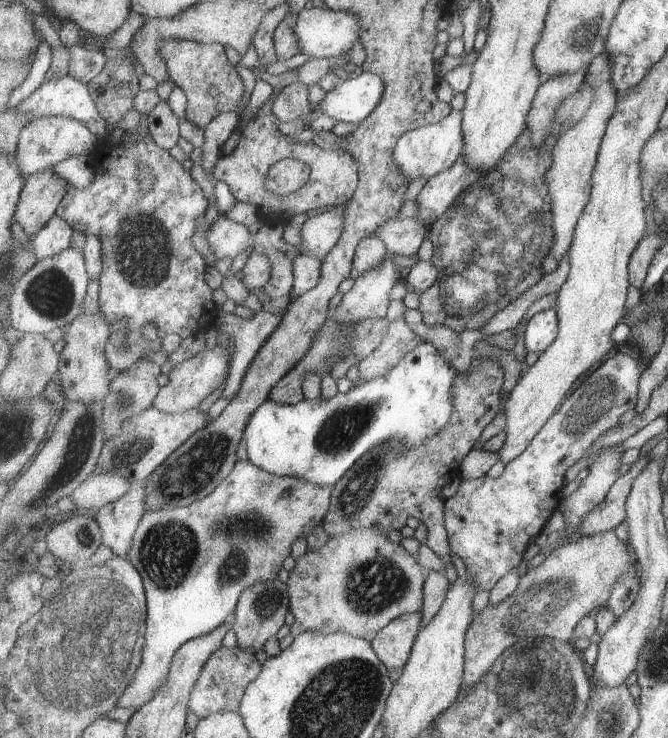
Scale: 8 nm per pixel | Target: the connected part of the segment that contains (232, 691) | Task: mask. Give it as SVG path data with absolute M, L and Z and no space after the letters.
M239 646L221 647L205 664L200 680L193 688L189 708L200 719L216 712L238 712L245 691L260 677L262 670L263 665L257 660L255 652L245 652Z

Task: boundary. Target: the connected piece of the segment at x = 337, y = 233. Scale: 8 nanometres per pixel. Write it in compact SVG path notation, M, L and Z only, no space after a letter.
M345 205L329 208L323 214L310 217L302 226L303 253L324 259L341 240L345 225Z

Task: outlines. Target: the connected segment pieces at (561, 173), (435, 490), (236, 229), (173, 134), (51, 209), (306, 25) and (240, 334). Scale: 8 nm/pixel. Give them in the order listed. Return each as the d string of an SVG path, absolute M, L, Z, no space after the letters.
M609 52L601 53L599 57L594 58L588 66L588 70L587 80L584 84L587 88L593 88L593 92L595 92L593 104L581 122L577 122L575 126L567 126L562 131L557 131L559 142L553 148L553 166L547 174L551 200L553 200L553 228L556 231L549 256L559 262L570 251L578 222L592 196L593 171L596 169L598 154L609 121L617 112L617 101L620 97L617 87L613 84L613 59Z
M474 356L469 374L465 376L465 374L457 373L456 385L453 386L453 406L456 407L456 412L453 413L452 421L435 438L429 438L423 446L417 446L417 448L407 448L401 442L385 442L385 446L377 446L373 454L367 454L365 458L361 458L357 466L353 466L334 486L331 508L322 524L331 540L359 526L363 528L376 526L383 531L402 530L401 528L407 524L407 518L415 516L428 530L428 547L443 563L453 564L451 562L452 546L449 544L446 529L446 499L442 495L443 488L453 478L461 476L459 474L461 463L479 444L481 432L499 414L501 404L504 404L501 398L503 382L505 382L505 372L495 360L485 358L485 356Z
M220 215L206 231L206 240L211 251L219 258L237 258L241 252L253 253L255 235L244 224Z
M167 101L162 102L148 116L148 130L153 142L165 150L171 150L181 140L180 118L173 112Z
M54 169L27 177L16 208L15 221L30 238L39 234L56 215L60 202L69 192L69 185Z
M327 6L311 7L298 13L297 38L301 50L313 59L342 57L352 48L360 45L361 20L349 10L333 10Z
M219 309L216 327L233 336L235 354L230 364L227 388L223 392L233 398L240 391L243 379L257 353L269 337L283 322L283 314L273 314L267 310L258 311L252 319L245 319Z

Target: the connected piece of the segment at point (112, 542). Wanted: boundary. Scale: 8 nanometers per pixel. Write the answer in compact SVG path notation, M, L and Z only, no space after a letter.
M141 486L141 488L130 490L123 498L107 504L97 512L96 519L103 531L103 544L108 546L114 555L128 558L137 528L139 528L141 519L147 512L145 502L147 502L147 490Z

